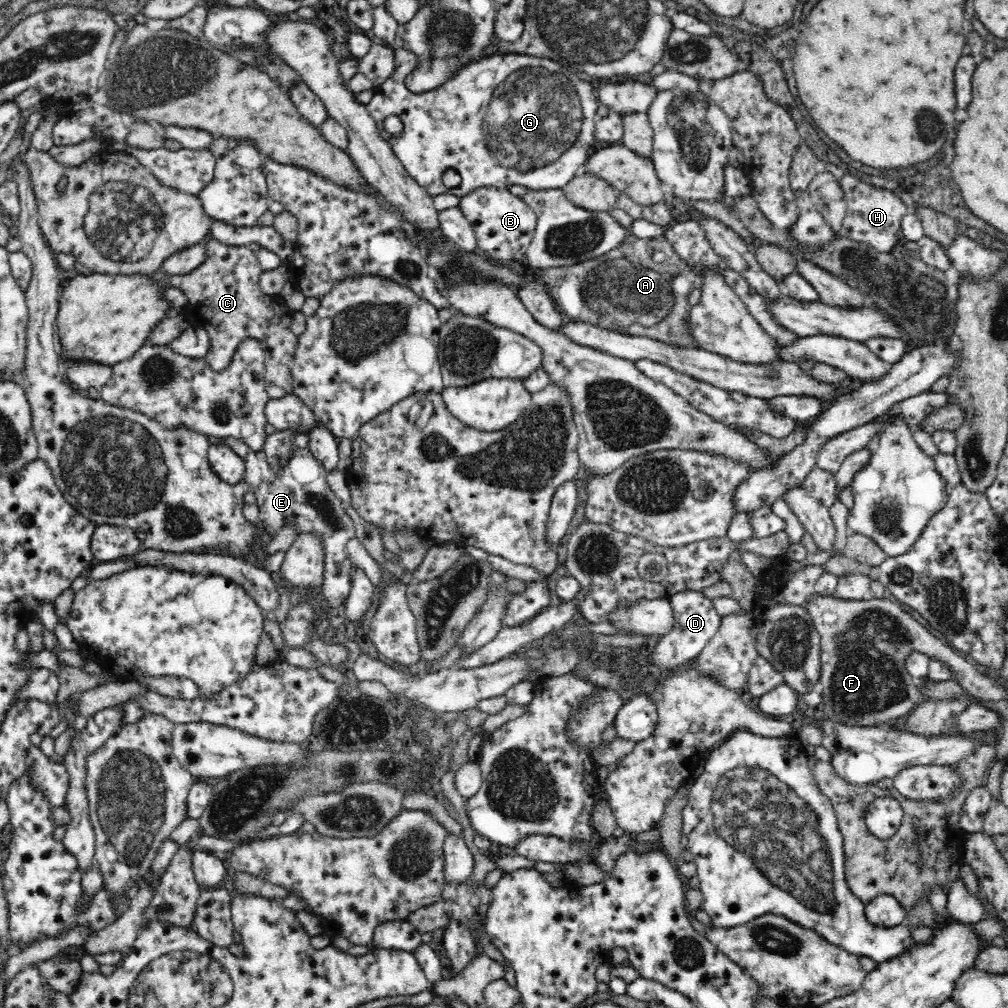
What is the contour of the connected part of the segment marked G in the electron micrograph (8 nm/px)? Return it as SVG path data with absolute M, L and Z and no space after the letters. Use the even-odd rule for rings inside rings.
M398 47L397 50L393 50L396 58L396 72L392 74L392 78L388 82L384 82L382 86L376 87L373 90L374 96L366 101L367 109L372 115L372 119L376 122L378 131L381 138L385 139L390 145L390 148L394 151L394 154L400 159L400 162L404 165L406 173L420 185L430 197L434 197L440 194L454 194L460 199L464 198L468 194L474 193L474 190L481 189L482 187L492 187L498 190L507 189L512 184L519 184L532 190L544 190L548 188L562 188L566 186L574 176L579 174L584 167L585 162L589 159L590 154L588 150L592 148L592 144L595 143L594 132L597 119L598 110L598 96L594 92L594 88L580 80L576 74L568 72L566 68L560 67L556 62L549 60L548 58L536 58L522 54L496 54L491 57L487 57L478 61L467 62L466 65L462 65L453 69L453 78L447 79L441 86L428 90L424 93L411 92L405 84L406 78L414 73L414 70L418 70L420 61L416 55L410 53L408 50ZM389 116L398 116L404 129L400 136L393 136L386 132L384 128L384 121ZM448 169L454 169L460 175L460 186L454 188L448 188L444 186L442 175Z

